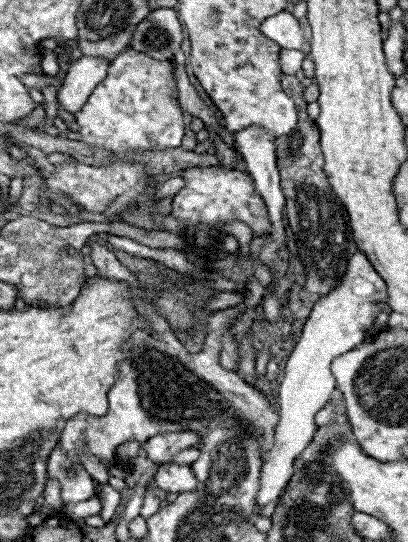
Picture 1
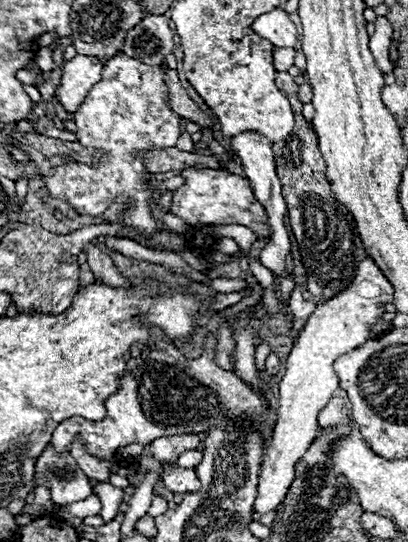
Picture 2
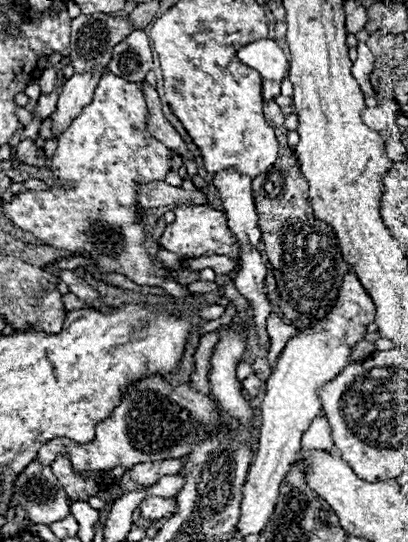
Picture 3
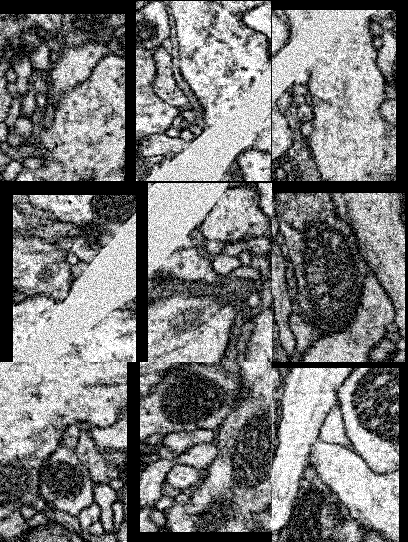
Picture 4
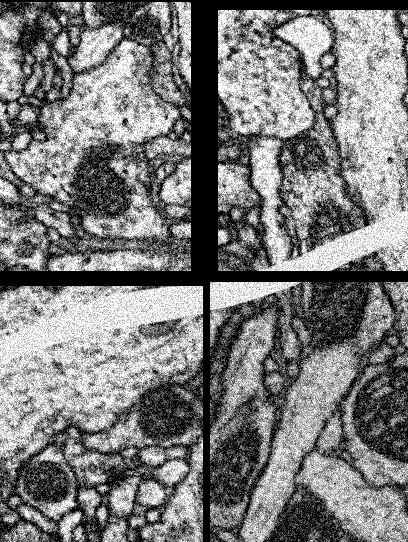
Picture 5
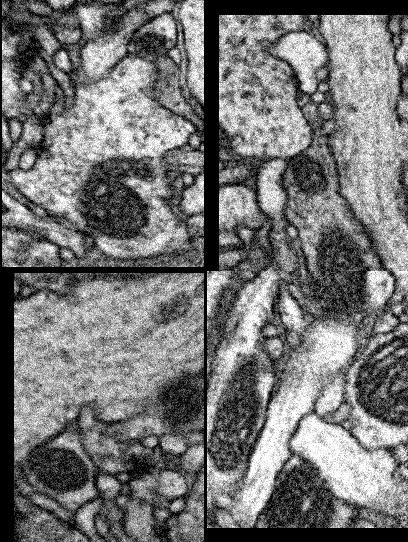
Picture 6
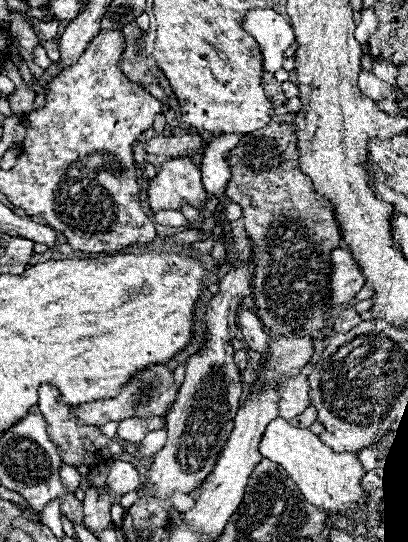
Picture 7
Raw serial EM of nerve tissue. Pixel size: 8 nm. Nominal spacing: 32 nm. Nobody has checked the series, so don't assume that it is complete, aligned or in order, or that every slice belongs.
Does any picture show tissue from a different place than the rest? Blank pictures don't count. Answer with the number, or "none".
none

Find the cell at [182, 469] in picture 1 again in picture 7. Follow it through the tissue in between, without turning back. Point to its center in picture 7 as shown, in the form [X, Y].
[122, 479]

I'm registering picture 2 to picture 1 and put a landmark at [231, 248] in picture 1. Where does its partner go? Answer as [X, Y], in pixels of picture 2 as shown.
[230, 250]

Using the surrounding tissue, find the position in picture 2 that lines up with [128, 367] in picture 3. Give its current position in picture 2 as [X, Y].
[136, 341]

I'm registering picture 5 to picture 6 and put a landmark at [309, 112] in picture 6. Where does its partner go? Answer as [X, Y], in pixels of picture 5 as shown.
[313, 96]

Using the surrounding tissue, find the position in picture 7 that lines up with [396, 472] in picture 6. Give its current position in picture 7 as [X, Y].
[365, 479]

